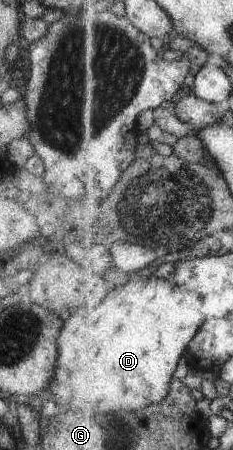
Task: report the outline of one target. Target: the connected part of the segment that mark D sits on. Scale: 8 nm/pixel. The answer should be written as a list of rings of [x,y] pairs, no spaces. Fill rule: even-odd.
[[[115,277],[115,285],[112,287],[111,293],[105,302],[98,305],[85,305],[76,307],[63,315],[61,327],[56,335],[56,364],[53,370],[51,381],[48,383],[47,391],[48,398],[53,400],[57,406],[66,407],[69,410],[84,412],[85,414],[107,415],[109,411],[119,413],[119,411],[137,411],[137,409],[145,409],[149,405],[161,403],[172,390],[173,373],[179,367],[181,357],[185,357],[188,351],[188,345],[196,337],[197,332],[205,323],[205,316],[202,312],[202,299],[193,292],[187,291],[177,284],[173,283],[171,279],[141,279],[141,281],[133,281],[130,277],[121,278]]]

